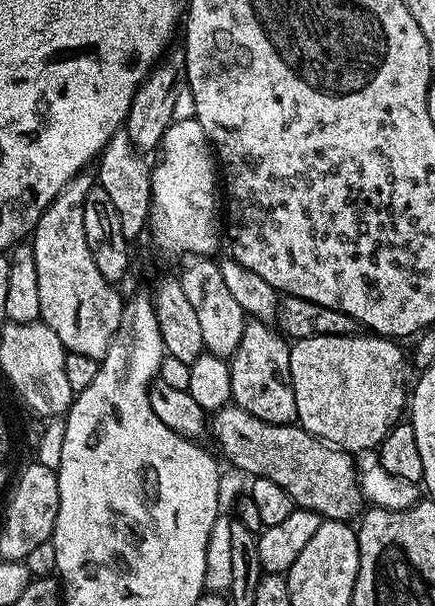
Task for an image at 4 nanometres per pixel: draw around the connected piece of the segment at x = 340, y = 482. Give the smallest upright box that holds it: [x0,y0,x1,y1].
[209,404,364,522]

